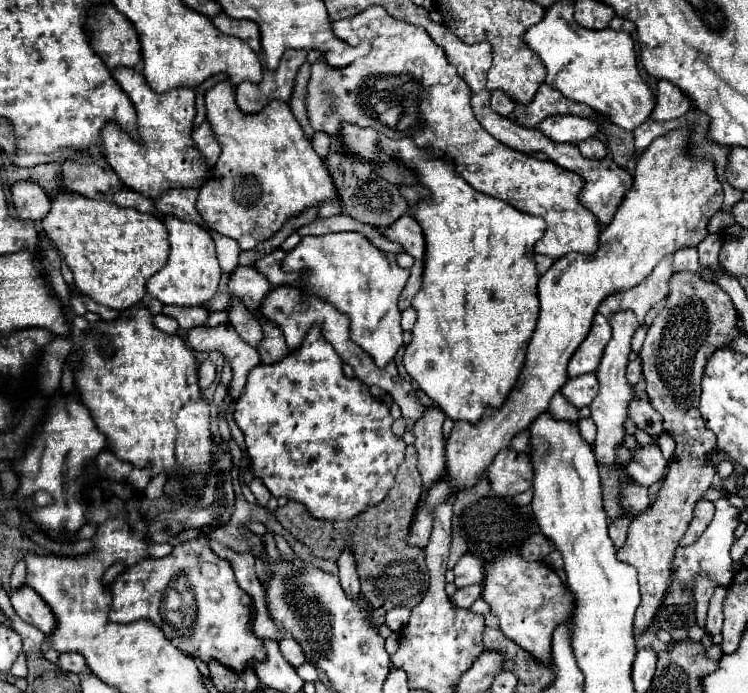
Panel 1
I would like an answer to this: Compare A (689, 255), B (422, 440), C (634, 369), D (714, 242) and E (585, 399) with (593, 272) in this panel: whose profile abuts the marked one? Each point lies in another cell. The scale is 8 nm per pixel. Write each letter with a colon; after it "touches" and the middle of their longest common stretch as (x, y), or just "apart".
A: touches (684, 247)
B: touches (444, 466)
C: apart
D: touches (701, 240)
E: touches (563, 385)

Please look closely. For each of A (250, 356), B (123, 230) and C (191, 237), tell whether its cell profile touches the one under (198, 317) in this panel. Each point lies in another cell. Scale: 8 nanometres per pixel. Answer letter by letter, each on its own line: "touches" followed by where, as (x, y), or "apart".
A: touches (196, 326)
B: apart
C: touches (183, 306)

